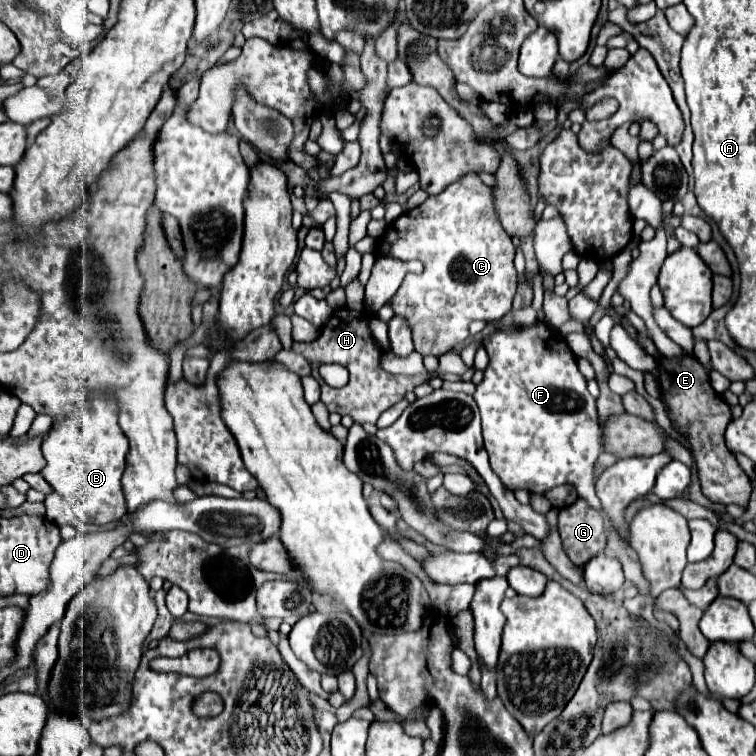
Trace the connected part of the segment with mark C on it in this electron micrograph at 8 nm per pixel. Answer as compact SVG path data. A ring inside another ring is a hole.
M470 172L458 182L450 184L444 192L430 196L418 210L404 212L376 242L376 258L398 258L398 260L420 260L424 270L420 274L408 272L402 286L388 302L396 316L410 322L414 348L420 354L442 356L468 338L468 326L474 320L494 322L512 310L512 298L516 294L516 268L514 268L514 244L502 228L494 208L490 188Z

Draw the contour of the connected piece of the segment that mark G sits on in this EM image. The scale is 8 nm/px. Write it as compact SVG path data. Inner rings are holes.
M578 498L572 506L560 510L558 530L564 550L576 566L586 564L590 556L606 548L604 518L582 498Z

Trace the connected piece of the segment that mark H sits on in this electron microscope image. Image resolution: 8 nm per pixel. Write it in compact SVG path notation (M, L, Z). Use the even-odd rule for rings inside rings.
M342 308L338 312L332 314L332 318L324 324L318 340L310 342L310 344L300 344L294 342L292 350L296 354L302 354L310 366L312 366L312 376L320 382L322 386L322 402L326 404L329 413L337 412L338 414L348 414L354 418L354 422L364 424L364 422L372 422L376 424L376 420L380 418L380 414L384 410L388 410L390 406L394 406L396 402L400 402L404 398L406 392L414 390L418 384L426 382L426 376L394 376L384 372L378 366L378 358L380 358L380 350L376 348L376 342L372 340L372 334L368 330L368 318L362 316L360 312ZM322 362L336 362L342 364L344 368L348 368L350 372L350 382L344 388L330 388L318 374L318 366Z

